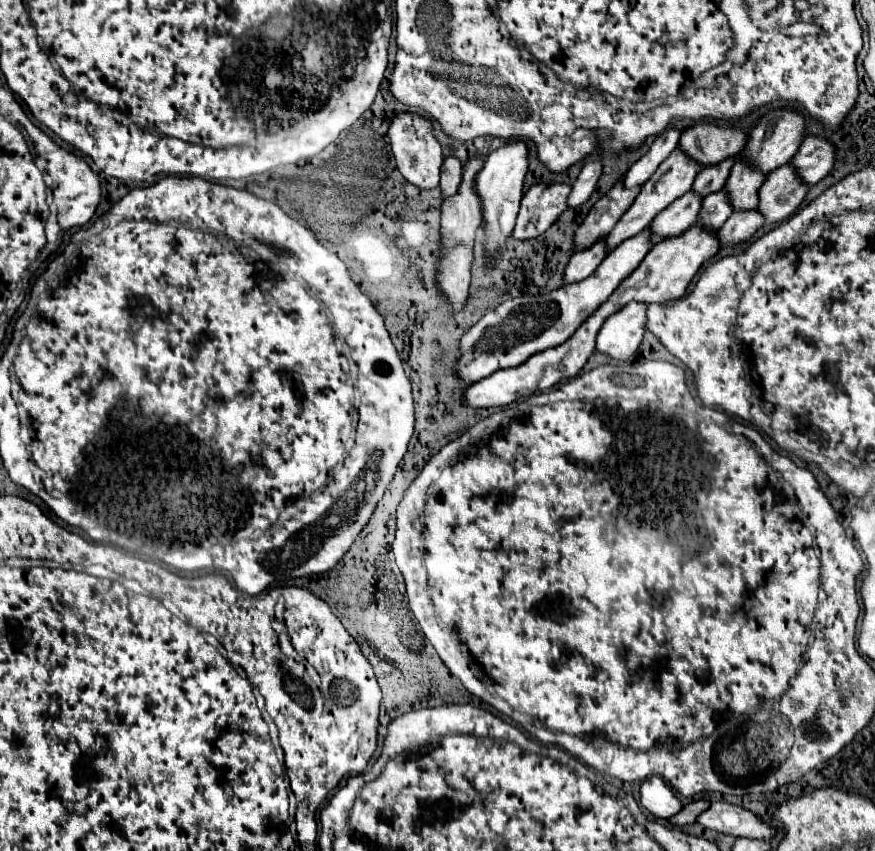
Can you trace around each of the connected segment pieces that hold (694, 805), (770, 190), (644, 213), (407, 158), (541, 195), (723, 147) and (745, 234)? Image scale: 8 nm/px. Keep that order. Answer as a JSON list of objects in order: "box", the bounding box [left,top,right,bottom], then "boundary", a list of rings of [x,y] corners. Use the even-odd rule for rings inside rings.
[{"box":[668,799,710,827],"boundary":[[[706,799],[692,801],[692,803],[684,805],[680,813],[672,815],[668,821],[670,821],[672,825],[678,825],[678,827],[680,827],[680,825],[690,825],[690,823],[694,823],[694,821],[696,821],[696,817],[698,817],[702,811],[706,811],[708,807],[710,807],[710,803],[708,803]]]},{"box":[756,165,808,225],"boundary":[[[784,165],[784,169],[776,169],[772,177],[766,177],[758,189],[756,209],[762,213],[766,225],[780,223],[798,209],[806,191],[808,185],[796,185],[796,181],[792,181],[792,169]]]},{"box":[606,151,698,253],"boundary":[[[672,151],[672,155],[656,169],[656,173],[654,173],[654,175],[648,179],[648,183],[640,189],[640,193],[638,193],[638,197],[634,199],[632,207],[624,213],[624,217],[622,217],[622,219],[616,223],[616,227],[608,233],[608,237],[606,237],[606,253],[610,253],[610,251],[612,251],[614,247],[618,247],[622,241],[626,241],[626,239],[630,239],[630,237],[642,233],[662,209],[666,209],[672,201],[676,201],[678,197],[682,197],[684,193],[688,193],[690,187],[692,187],[692,181],[696,179],[696,171],[698,171],[698,169],[692,169],[692,165],[688,165],[688,161],[684,161],[684,157],[680,157],[678,153]]]},{"box":[388,113,444,189],"boundary":[[[410,113],[396,115],[392,119],[388,137],[390,137],[392,153],[394,153],[394,159],[398,163],[398,171],[402,173],[402,177],[408,183],[416,185],[418,189],[434,189],[434,187],[438,187],[440,165],[444,161],[444,155],[442,155],[440,143],[436,141],[436,137],[432,133],[432,123],[426,121],[424,117],[410,115]]]},{"box":[514,185,570,241],"boundary":[[[534,185],[522,197],[520,213],[516,217],[514,237],[520,241],[540,237],[566,209],[566,199],[570,193],[570,185]]]},{"box":[678,123,746,167],"boundary":[[[698,123],[682,133],[678,149],[700,167],[708,167],[740,153],[740,145],[744,145],[744,141],[746,135],[740,129]]]},{"box":[718,209,762,247],"boundary":[[[756,209],[748,213],[732,213],[732,217],[728,217],[728,221],[724,223],[724,229],[720,229],[718,233],[720,247],[734,247],[746,243],[758,227],[762,227],[762,217],[760,213],[756,213]]]}]

